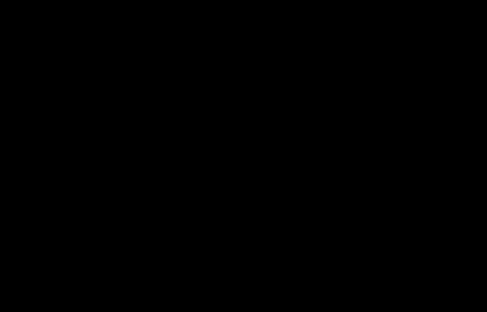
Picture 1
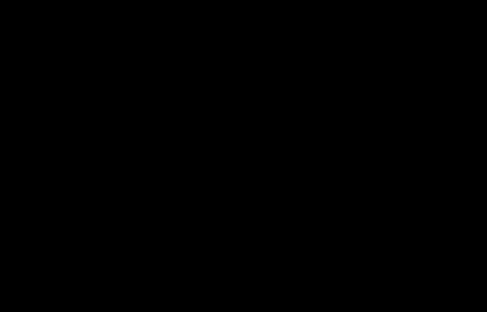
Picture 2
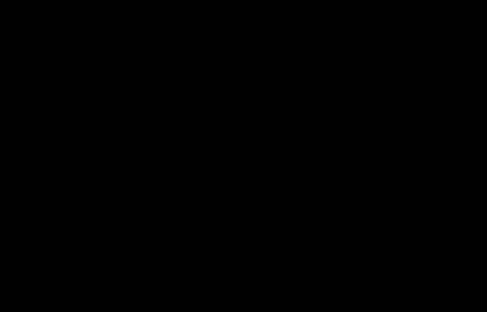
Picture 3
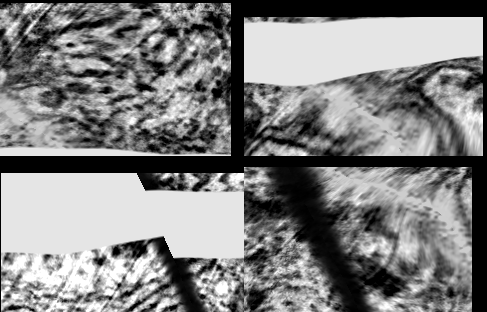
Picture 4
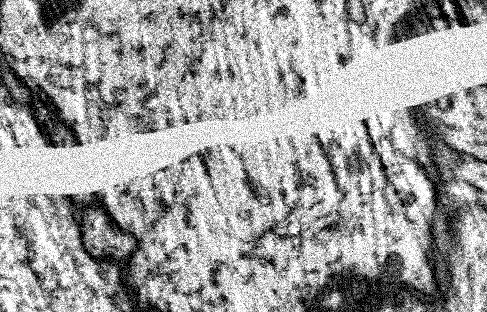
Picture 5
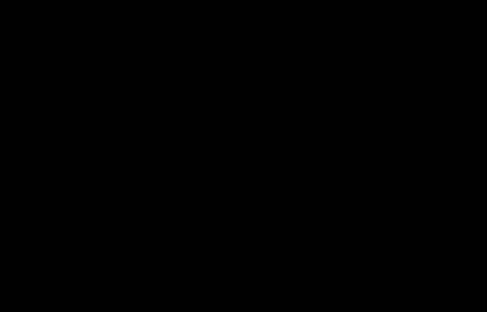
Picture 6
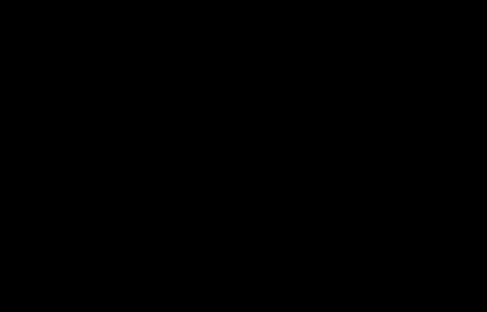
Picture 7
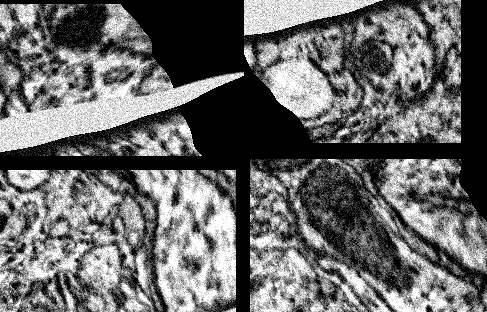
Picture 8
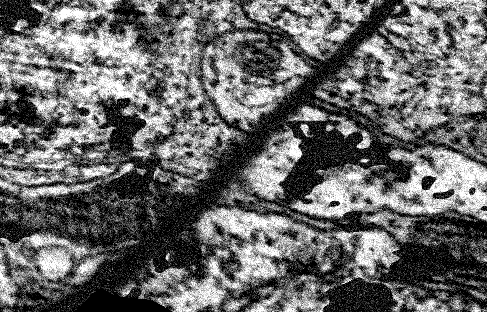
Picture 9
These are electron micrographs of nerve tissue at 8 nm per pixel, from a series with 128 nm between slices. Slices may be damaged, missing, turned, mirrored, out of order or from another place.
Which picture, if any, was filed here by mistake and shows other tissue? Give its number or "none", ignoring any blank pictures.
5

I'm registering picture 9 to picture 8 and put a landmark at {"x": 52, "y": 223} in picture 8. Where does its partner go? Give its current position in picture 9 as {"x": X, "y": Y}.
{"x": 444, "y": 66}

